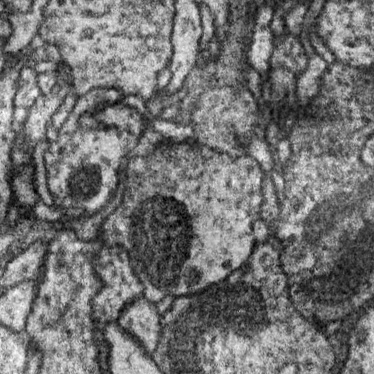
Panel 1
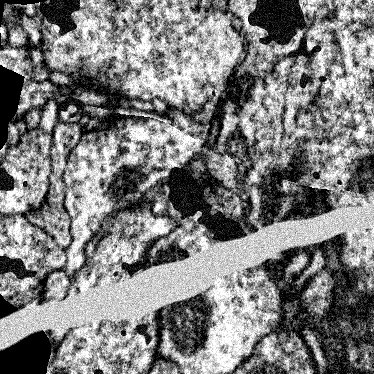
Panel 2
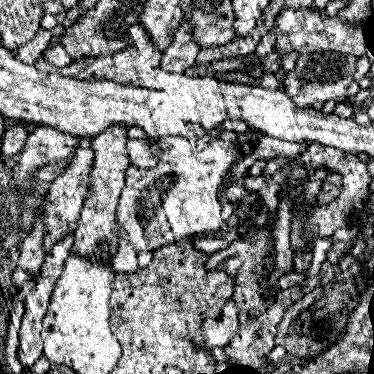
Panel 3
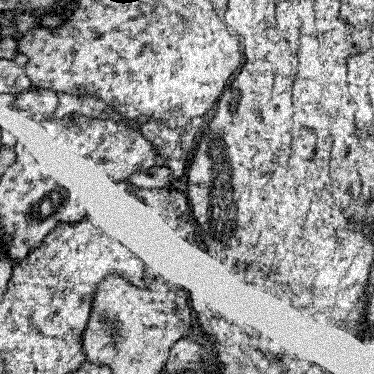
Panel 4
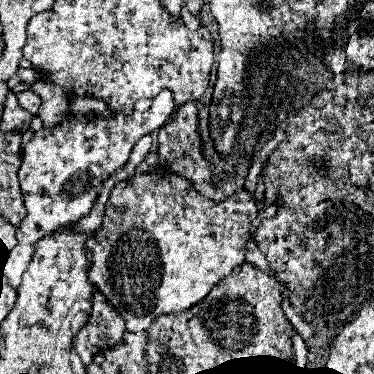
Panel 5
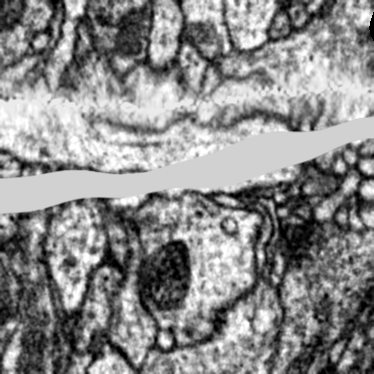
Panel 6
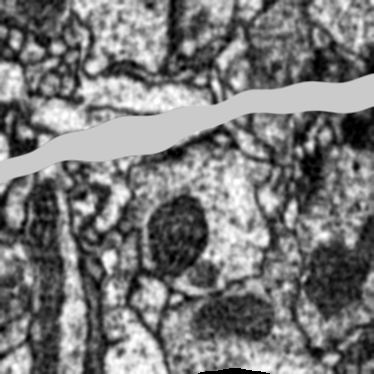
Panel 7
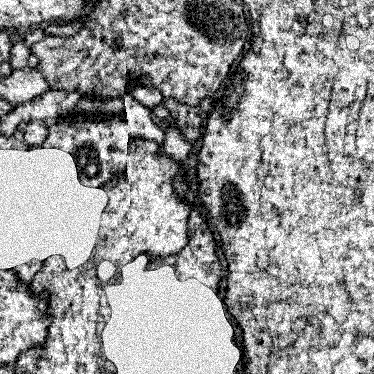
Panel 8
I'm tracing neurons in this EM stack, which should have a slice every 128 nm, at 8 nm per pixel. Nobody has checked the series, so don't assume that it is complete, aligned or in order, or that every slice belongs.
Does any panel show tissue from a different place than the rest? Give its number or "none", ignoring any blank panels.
none

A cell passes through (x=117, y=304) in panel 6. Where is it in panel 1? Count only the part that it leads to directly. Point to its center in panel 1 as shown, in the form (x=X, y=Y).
(x=140, y=320)

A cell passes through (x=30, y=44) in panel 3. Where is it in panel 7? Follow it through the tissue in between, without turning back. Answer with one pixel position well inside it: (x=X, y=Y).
(x=51, y=86)

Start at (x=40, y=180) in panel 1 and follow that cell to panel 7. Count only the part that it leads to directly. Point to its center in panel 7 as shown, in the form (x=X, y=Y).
(x=95, y=269)

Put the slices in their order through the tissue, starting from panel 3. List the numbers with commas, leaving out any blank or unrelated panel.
3, 6, 7, 1, 5, 2, 4, 8

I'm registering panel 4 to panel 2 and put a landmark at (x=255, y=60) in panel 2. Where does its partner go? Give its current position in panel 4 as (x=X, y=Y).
(x=250, y=77)

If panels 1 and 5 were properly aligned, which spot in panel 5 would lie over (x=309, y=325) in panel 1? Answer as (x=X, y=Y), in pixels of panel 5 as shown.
(x=298, y=333)

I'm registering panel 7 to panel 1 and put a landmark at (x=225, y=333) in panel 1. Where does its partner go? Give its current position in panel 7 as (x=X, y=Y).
(x=231, y=343)

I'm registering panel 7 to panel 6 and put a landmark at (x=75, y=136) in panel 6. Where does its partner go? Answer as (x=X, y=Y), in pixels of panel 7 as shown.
(x=90, y=83)

